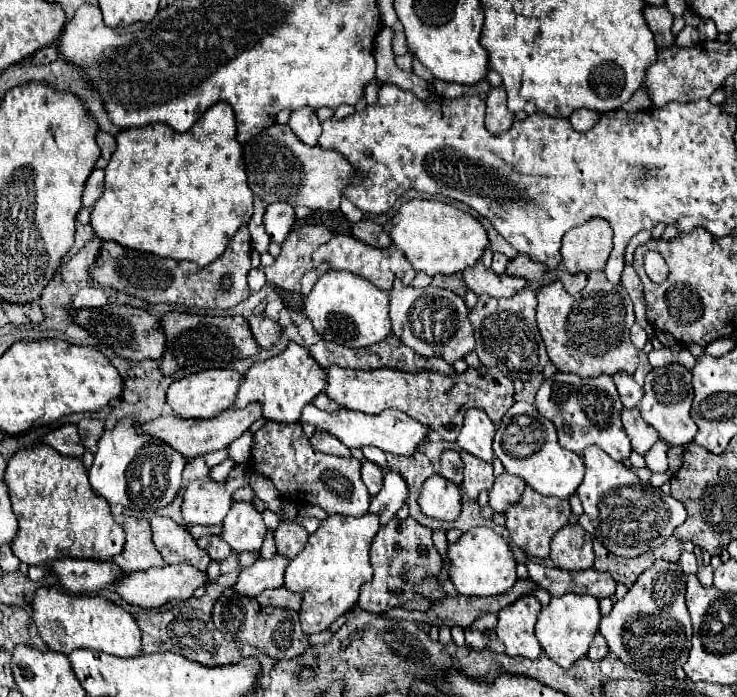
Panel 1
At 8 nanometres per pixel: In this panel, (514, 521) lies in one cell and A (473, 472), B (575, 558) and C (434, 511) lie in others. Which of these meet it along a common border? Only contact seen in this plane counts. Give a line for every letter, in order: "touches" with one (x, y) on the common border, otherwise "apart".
A: apart
B: touches (553, 536)
C: apart

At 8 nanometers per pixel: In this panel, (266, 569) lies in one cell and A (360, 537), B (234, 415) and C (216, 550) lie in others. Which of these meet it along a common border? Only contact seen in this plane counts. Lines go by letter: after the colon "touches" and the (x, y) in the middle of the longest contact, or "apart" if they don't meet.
A: touches (285, 571)
B: apart
C: apart

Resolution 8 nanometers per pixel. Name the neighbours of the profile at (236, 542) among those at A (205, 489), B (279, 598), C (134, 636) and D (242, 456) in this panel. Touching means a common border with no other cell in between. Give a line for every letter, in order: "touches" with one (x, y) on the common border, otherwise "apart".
A: touches (226, 513)
B: apart
C: apart
D: apart

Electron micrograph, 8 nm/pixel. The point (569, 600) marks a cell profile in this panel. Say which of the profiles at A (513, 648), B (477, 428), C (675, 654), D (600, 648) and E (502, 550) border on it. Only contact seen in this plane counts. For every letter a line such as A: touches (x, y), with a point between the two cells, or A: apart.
A: touches (535, 632)
B: apart
C: touches (599, 624)
D: touches (591, 643)
E: apart

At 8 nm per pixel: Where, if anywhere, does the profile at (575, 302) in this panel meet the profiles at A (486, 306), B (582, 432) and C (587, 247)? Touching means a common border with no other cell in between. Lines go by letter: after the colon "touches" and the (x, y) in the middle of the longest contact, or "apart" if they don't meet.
A: touches (539, 330)
B: touches (585, 376)
C: touches (594, 270)

